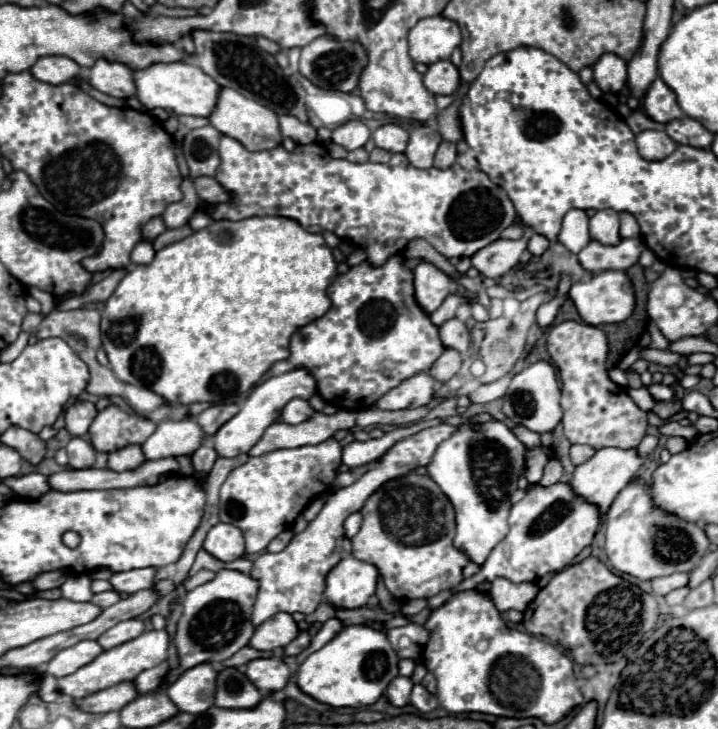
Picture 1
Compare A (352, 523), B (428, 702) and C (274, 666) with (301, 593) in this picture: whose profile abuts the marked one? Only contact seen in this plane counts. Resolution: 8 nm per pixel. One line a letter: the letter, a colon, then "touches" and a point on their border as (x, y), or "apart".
A: touches (345, 520)
B: apart
C: apart

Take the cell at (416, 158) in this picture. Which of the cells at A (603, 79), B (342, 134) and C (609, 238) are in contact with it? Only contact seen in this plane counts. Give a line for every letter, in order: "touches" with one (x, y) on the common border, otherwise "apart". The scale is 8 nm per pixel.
A: apart
B: apart
C: apart

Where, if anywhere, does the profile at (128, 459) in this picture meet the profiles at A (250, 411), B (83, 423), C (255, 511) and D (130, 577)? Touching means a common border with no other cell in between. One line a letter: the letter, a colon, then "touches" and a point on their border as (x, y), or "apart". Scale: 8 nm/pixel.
A: apart
B: apart
C: apart
D: apart

